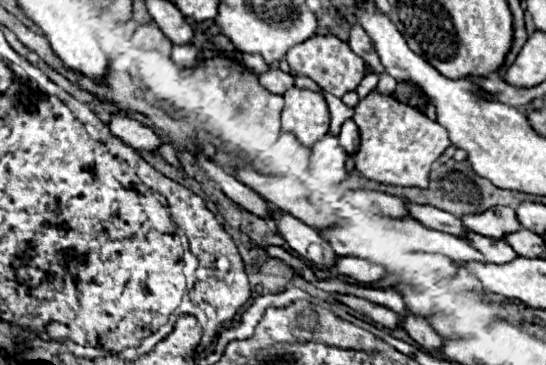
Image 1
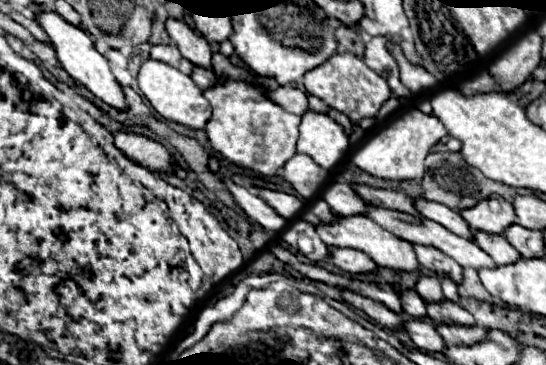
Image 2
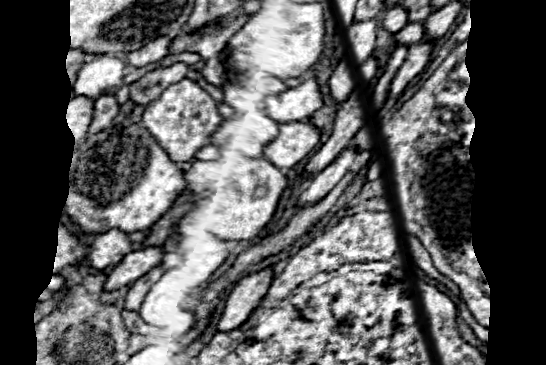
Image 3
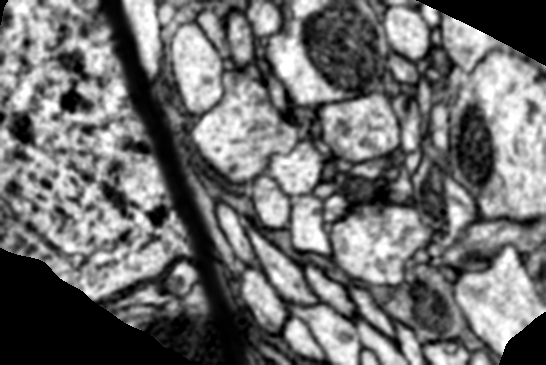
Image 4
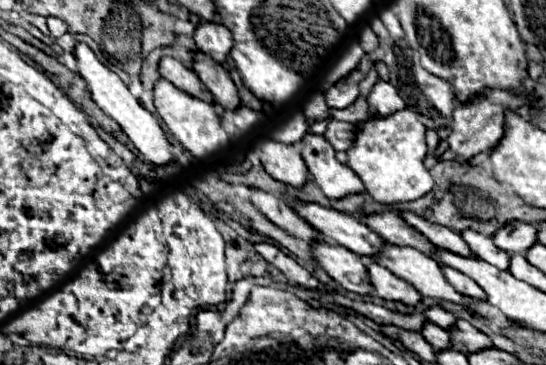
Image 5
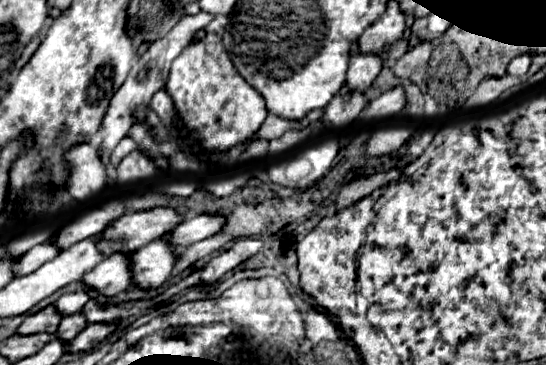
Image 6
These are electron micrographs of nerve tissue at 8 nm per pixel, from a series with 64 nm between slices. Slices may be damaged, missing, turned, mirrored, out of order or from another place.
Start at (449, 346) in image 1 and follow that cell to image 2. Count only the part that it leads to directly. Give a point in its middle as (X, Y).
(495, 357)

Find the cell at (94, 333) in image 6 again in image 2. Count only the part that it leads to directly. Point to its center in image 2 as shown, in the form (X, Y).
(389, 320)

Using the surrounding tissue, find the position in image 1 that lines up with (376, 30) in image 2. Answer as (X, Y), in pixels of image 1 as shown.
(358, 12)

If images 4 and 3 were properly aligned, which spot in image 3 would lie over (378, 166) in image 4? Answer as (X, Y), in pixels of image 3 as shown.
(212, 86)

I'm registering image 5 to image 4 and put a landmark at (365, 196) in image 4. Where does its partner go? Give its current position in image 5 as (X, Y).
(355, 111)

